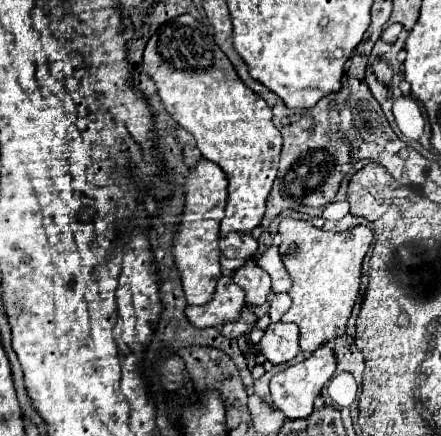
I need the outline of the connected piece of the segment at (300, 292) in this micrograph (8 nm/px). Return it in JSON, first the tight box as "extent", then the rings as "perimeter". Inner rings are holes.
{"extent":[278,217,372,353],"perimeter":[[[286,217],[280,221],[278,233],[282,237],[280,257],[294,281],[288,291],[292,307],[286,311],[282,321],[292,321],[300,327],[300,349],[312,353],[320,343],[340,337],[346,331],[346,321],[360,289],[362,259],[372,243],[372,229],[356,225],[342,233],[330,233],[316,229],[310,221]]]}

